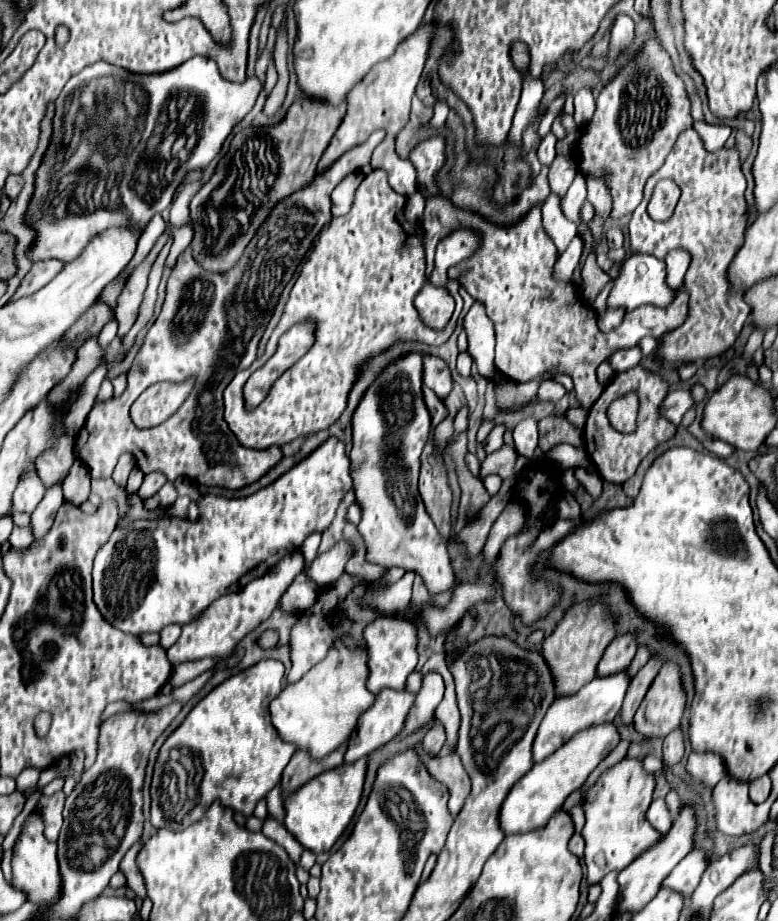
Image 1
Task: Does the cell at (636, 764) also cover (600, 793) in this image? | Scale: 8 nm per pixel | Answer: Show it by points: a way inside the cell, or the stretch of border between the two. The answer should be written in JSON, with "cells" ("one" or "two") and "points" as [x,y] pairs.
{"cells":"one","points":[[619,778]]}

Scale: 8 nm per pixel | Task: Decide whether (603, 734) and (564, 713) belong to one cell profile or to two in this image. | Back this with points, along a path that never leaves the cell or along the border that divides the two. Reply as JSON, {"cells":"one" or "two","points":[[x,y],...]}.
{"cells":"two","points":[[539,762],[553,755],[554,751],[557,751],[580,731],[585,731],[590,729],[590,727],[597,727],[604,723],[613,723]]}

